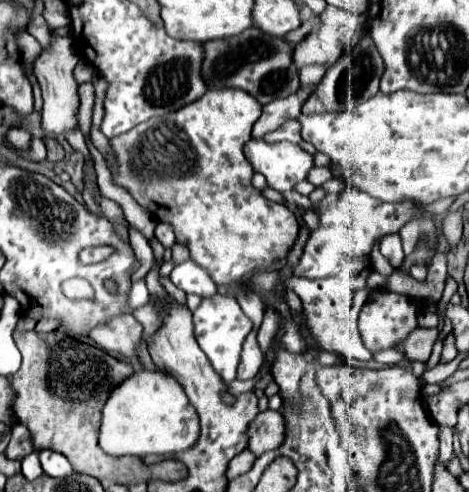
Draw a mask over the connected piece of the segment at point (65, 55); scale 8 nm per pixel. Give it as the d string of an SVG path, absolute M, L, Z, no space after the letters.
M51 32L49 48L43 48L41 54L33 60L33 74L41 86L43 92L43 120L41 126L45 134L51 134L53 138L63 138L67 130L77 128L77 108L79 108L79 94L77 84L73 78L73 68L81 60L79 52L75 50L75 44L71 38L63 38Z

